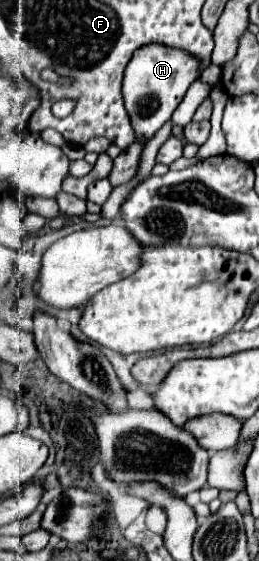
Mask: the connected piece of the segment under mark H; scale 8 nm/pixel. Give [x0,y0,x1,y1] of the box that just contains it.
[123,43,197,141]

